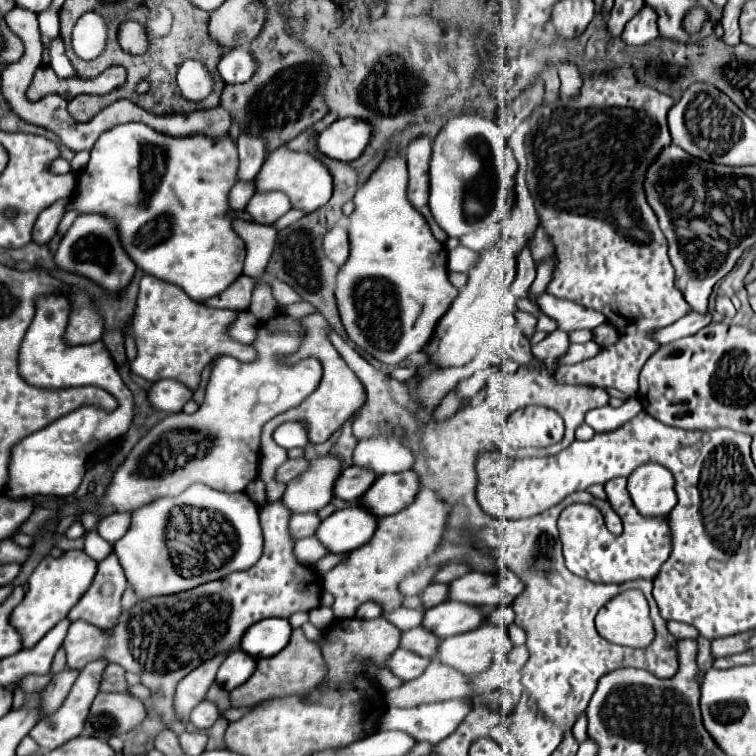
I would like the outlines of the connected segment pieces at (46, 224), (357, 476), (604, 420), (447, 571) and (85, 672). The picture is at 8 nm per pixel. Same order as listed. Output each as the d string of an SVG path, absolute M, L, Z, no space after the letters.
M61 198L57 200L55 204L51 204L47 210L43 210L35 222L35 228L33 228L33 242L37 244L45 244L49 242L55 232L57 232L57 226L61 222L61 218L65 216L67 212L67 206L69 206L69 200L71 198Z
M349 466L341 472L335 484L335 496L347 502L361 502L363 494L369 490L375 478L377 474L373 470L367 470L361 466Z
M637 398L627 400L623 406L613 408L613 406L603 406L603 408L595 408L591 412L587 412L585 422L589 426L593 426L595 432L611 432L621 428L621 424L629 422L633 416L637 416L641 412L641 402Z
M447 564L447 566L443 566L443 568L437 572L437 576L435 576L433 582L445 582L445 584L449 584L449 582L461 578L461 574L467 574L469 570L471 570L471 568L469 568L467 564Z
M105 658L89 662L89 664L79 672L79 676L77 676L77 680L75 680L75 684L73 684L73 688L71 688L67 700L63 702L63 706L61 706L53 716L49 716L49 720L47 720L47 718L41 720L41 722L29 732L29 736L41 746L43 752L55 750L55 748L59 748L61 744L69 742L71 738L75 738L75 736L79 736L79 734L83 732L83 724L85 724L85 720L87 720L89 708L91 708L91 704L93 704L93 698L95 698L97 692L99 692L101 672L105 670L105 664L109 664L109 660L105 660Z

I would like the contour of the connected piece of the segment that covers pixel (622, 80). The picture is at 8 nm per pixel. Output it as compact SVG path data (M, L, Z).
M627 66L611 72L611 76L583 80L579 98L569 100L561 96L555 104L537 106L529 118L531 134L525 140L527 166L523 174L541 226L545 226L547 234L553 238L557 254L557 270L547 292L601 312L621 334L611 348L601 350L597 356L581 364L561 366L557 370L561 382L617 388L627 396L635 396L639 372L659 348L649 334L677 322L689 312L689 304L675 286L675 272L667 256L667 240L643 190L645 168L657 160L657 152L661 152L665 144L671 144L667 112L673 104L669 96L643 86L635 78L635 70Z

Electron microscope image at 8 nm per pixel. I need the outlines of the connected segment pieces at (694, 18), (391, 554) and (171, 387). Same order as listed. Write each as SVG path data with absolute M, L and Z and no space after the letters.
M701 10L701 12L689 12L685 16L685 20L683 20L683 28L693 34L693 32L699 32L707 20L709 20L709 14L705 10Z
M421 488L417 498L407 508L381 518L373 538L361 548L353 550L345 562L325 574L323 588L335 598L335 618L353 618L357 608L365 602L379 604L383 614L401 608L403 594L399 592L399 582L417 570L435 552L445 534L449 508L451 506L443 502L433 490Z
M163 380L155 382L153 388L149 390L149 400L157 410L163 412L181 412L183 406L191 400L193 392L175 380Z

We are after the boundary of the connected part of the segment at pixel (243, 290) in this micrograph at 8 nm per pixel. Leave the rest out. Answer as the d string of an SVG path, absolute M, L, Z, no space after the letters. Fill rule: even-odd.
M241 276L241 278L233 284L233 288L229 288L229 290L225 290L223 294L207 300L205 304L207 304L207 306L213 306L213 308L247 310L255 284L257 284L255 278L251 278L251 276Z

